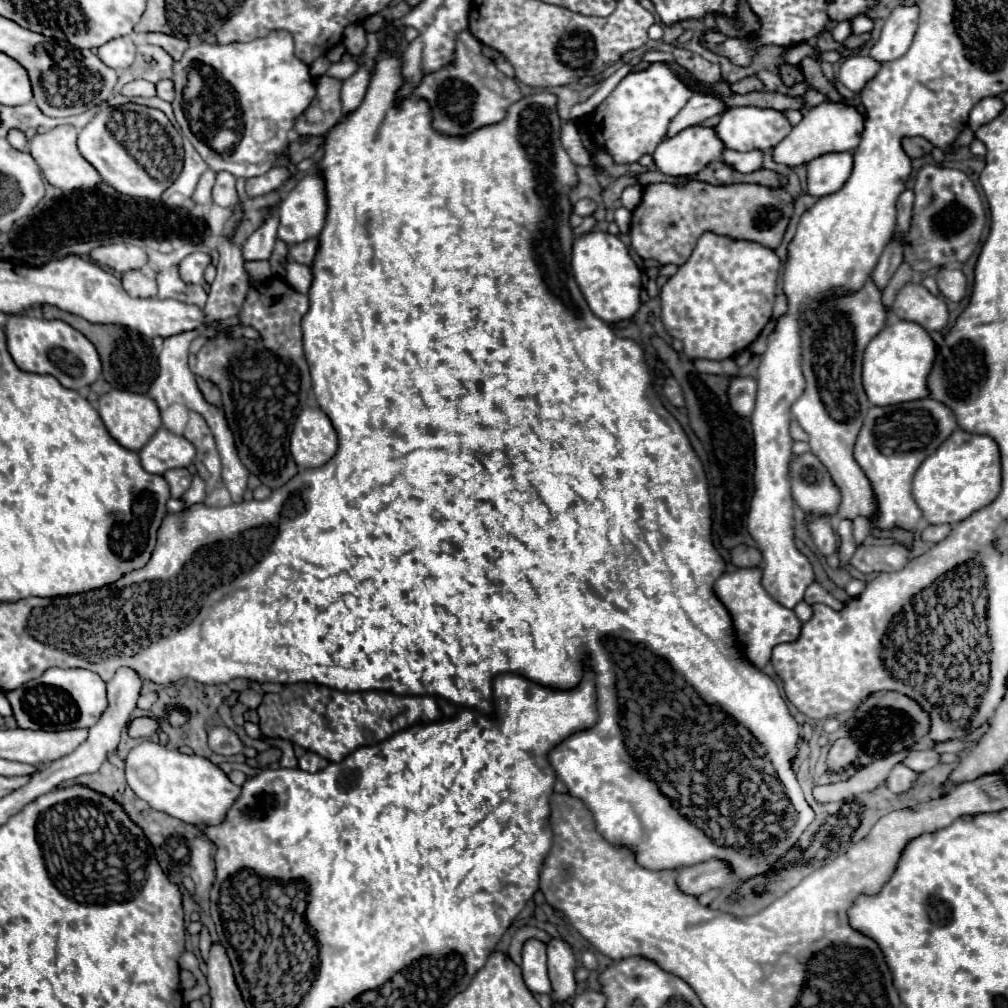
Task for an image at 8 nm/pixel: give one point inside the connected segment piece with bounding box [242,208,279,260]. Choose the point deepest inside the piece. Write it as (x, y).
(259, 246)

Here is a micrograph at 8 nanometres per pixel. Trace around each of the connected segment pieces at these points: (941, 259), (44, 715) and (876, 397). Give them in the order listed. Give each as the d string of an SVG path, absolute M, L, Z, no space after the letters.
M924 164L914 184L914 210L908 232L904 234L904 262L914 272L928 272L936 266L966 262L980 242L986 222L982 200L972 180L956 168Z
M50 668L40 678L26 682L22 688L16 688L6 696L12 704L18 726L30 730L90 728L108 706L106 682L96 672L84 668Z
M896 320L888 324L866 348L864 352L864 390L868 400L874 406L890 406L910 400L920 400L930 394L928 390L928 374L934 366L936 344L930 334L914 322Z

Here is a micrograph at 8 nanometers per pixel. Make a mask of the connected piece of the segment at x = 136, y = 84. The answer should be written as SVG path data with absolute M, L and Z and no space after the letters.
M134 80L130 84L126 84L122 88L122 94L124 96L144 96L144 98L150 98L150 96L156 96L156 86L152 82L146 82L146 80Z

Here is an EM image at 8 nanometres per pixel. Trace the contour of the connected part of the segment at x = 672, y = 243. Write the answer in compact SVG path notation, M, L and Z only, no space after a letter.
M688 180L682 188L674 184L648 184L644 186L642 202L632 212L630 238L640 258L678 266L688 260L706 230L730 238L754 240L774 250L782 242L792 216L792 202L792 196L784 188L766 188L760 184L714 186L698 180Z

